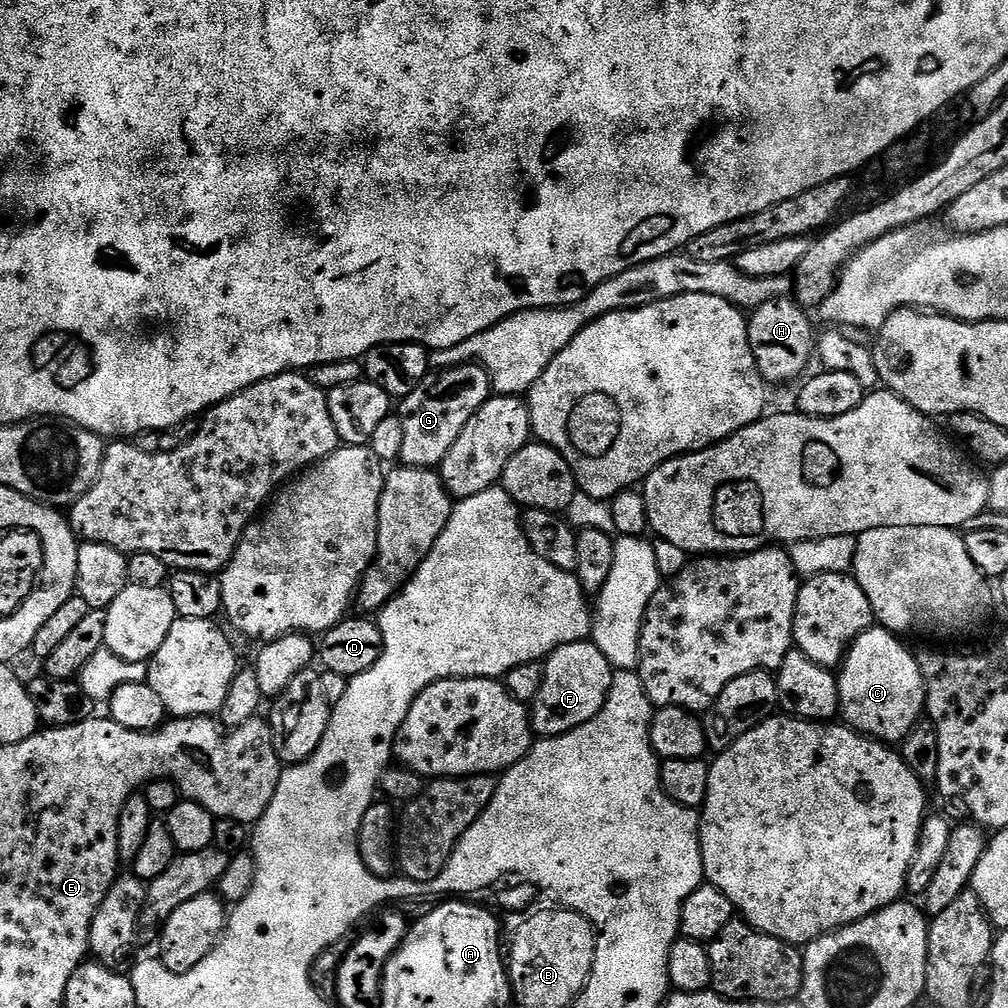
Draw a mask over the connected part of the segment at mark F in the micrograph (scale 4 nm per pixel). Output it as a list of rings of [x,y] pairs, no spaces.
[[[591,642],[563,646],[543,661],[544,677],[530,705],[533,733],[540,738],[564,736],[589,724],[610,699],[614,669]]]

